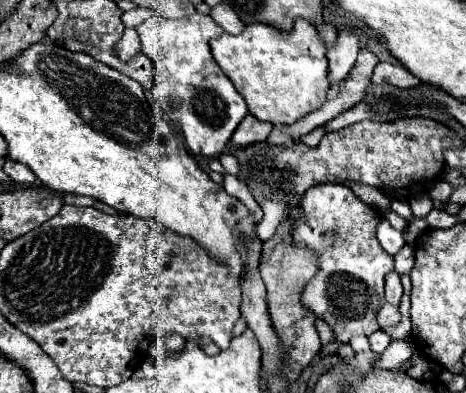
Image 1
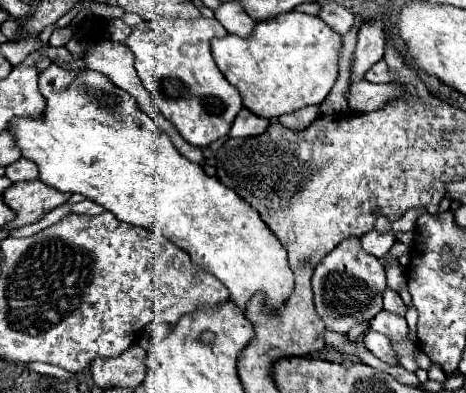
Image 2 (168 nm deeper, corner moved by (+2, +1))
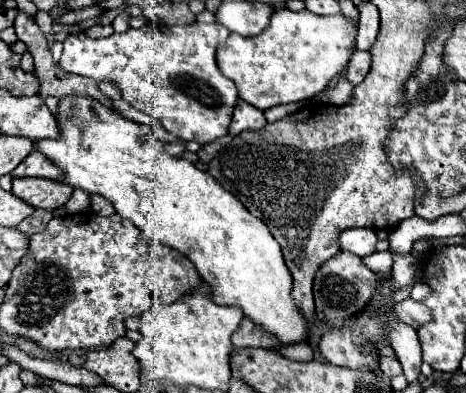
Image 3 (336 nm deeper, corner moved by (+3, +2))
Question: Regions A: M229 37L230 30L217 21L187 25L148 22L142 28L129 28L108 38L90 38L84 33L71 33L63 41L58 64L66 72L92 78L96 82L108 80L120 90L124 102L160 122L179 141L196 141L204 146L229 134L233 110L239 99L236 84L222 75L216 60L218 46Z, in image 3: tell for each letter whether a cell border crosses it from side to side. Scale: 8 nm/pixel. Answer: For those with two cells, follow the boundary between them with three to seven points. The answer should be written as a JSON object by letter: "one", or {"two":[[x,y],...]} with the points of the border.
{"A":"one"}

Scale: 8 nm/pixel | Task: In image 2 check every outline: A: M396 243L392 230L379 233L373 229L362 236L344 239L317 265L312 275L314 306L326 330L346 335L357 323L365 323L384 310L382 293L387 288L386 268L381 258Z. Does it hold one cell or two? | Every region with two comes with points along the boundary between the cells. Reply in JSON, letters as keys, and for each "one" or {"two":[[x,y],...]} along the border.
{"A":{"two":[[360,236],[360,244],[370,254],[380,258]]}}

